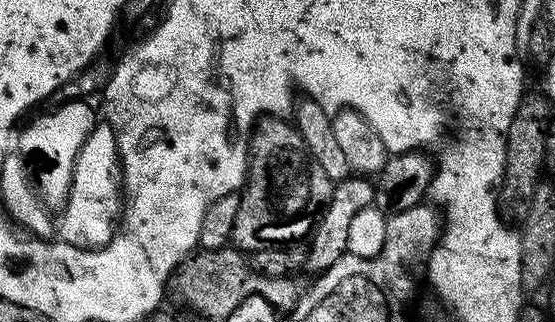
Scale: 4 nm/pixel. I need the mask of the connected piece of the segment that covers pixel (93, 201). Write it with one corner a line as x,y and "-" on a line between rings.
96,124
76,158
72,185
57,225
60,240
75,247
94,249
106,246
117,227
123,208
121,168
116,153
116,137
108,124

